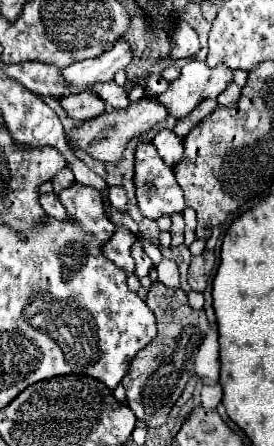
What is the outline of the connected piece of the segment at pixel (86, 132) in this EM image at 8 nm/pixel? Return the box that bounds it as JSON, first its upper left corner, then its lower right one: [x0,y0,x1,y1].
[67,98,169,162]

